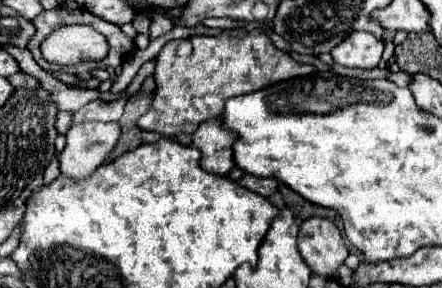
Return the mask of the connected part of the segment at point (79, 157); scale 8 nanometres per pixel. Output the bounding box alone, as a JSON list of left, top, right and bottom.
[58,121,120,179]

